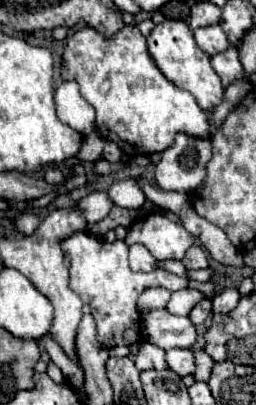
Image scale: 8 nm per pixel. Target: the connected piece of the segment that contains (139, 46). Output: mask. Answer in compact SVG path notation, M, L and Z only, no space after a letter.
M123 25L111 37L105 37L95 27L83 27L81 31L77 31L69 39L65 53L63 53L63 71L61 71L63 81L67 81L67 75L71 75L71 79L79 83L83 97L93 105L97 113L97 131L101 133L101 137L117 143L119 149L127 157L151 155L151 153L163 151L167 149L167 145L171 145L175 133L179 131L191 133L193 137L209 137L211 133L209 131L211 123L207 121L207 117L203 117L203 109L197 105L193 95L189 91L177 89L157 69L157 65L147 53L145 37L135 25Z

